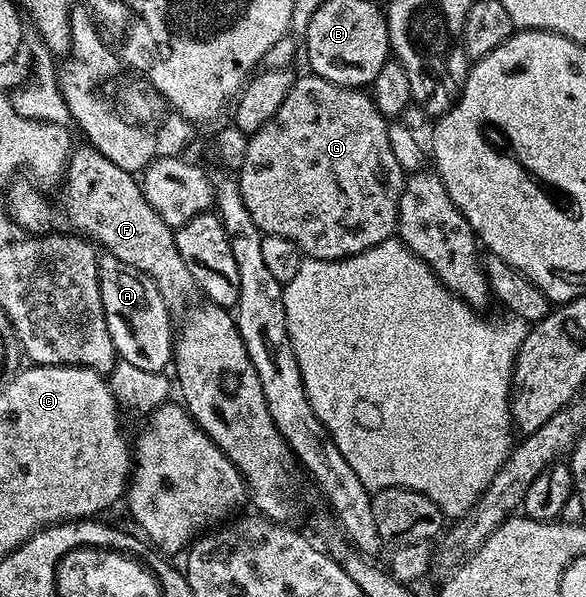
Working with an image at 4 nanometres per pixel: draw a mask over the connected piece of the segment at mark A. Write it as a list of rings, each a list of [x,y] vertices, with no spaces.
[[[109,252],[99,255],[98,281],[106,328],[109,330],[109,337],[113,340],[116,356],[122,361],[130,361],[139,369],[155,373],[164,372],[172,364],[174,358],[173,323],[171,327],[170,308],[165,305],[156,283],[147,274],[141,273],[133,265],[126,264],[125,261],[121,261]]]

